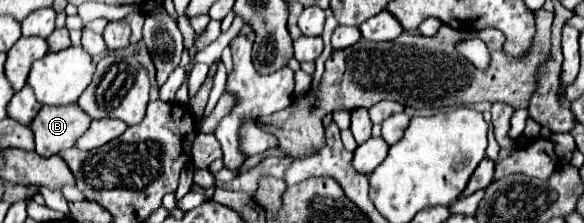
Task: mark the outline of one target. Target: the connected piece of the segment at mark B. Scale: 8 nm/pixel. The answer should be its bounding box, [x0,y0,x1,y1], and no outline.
[31,104,91,156]

